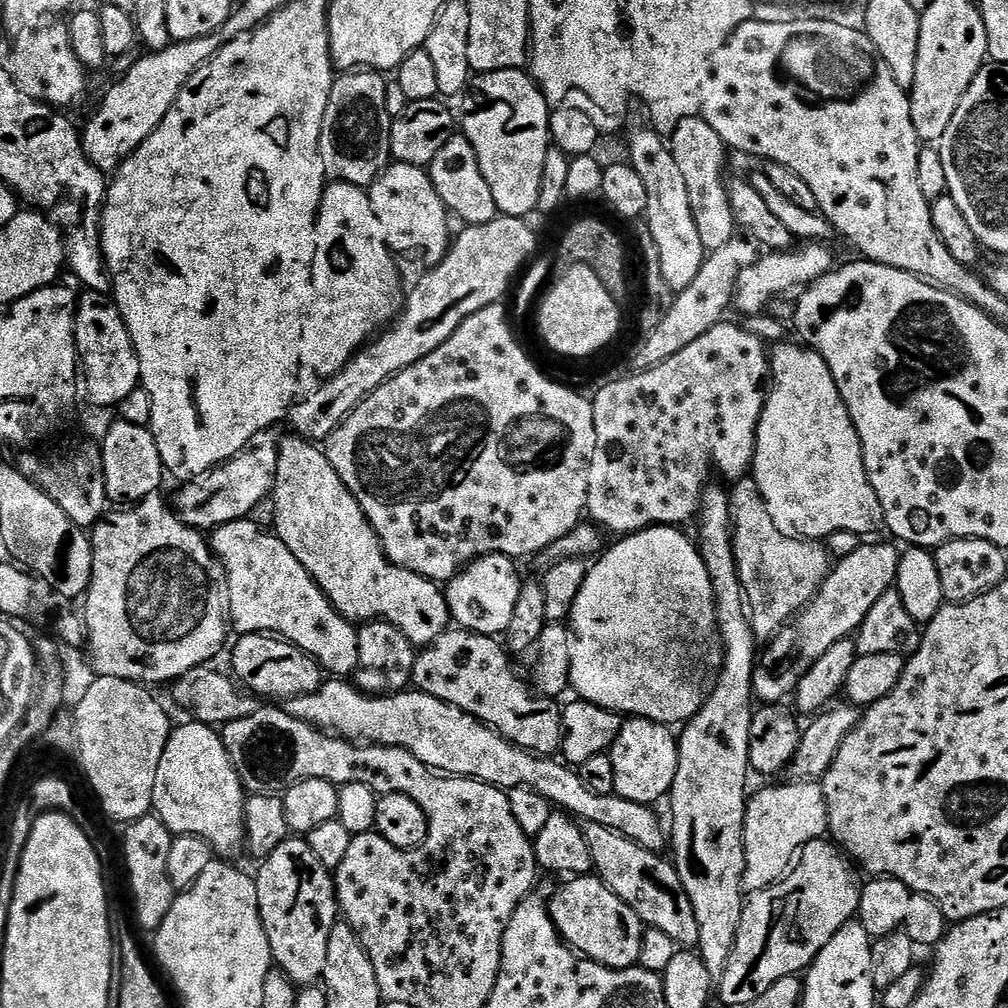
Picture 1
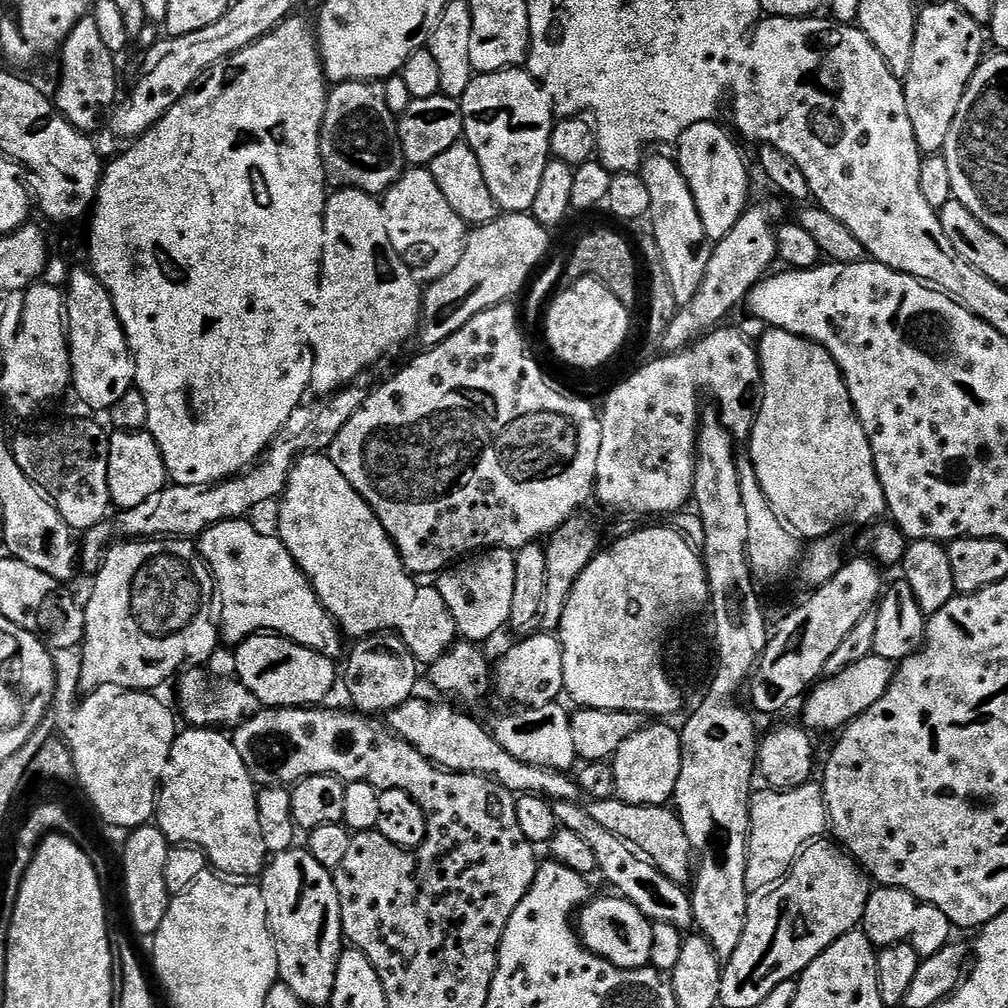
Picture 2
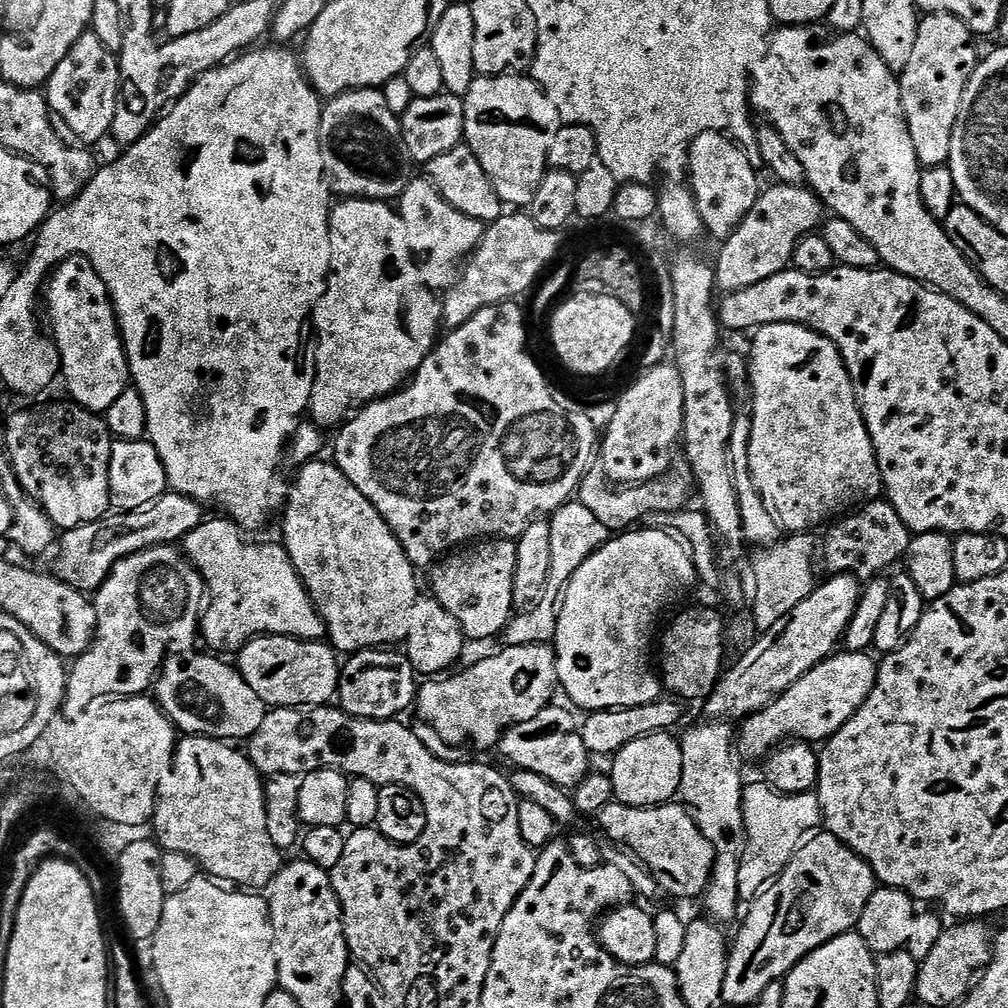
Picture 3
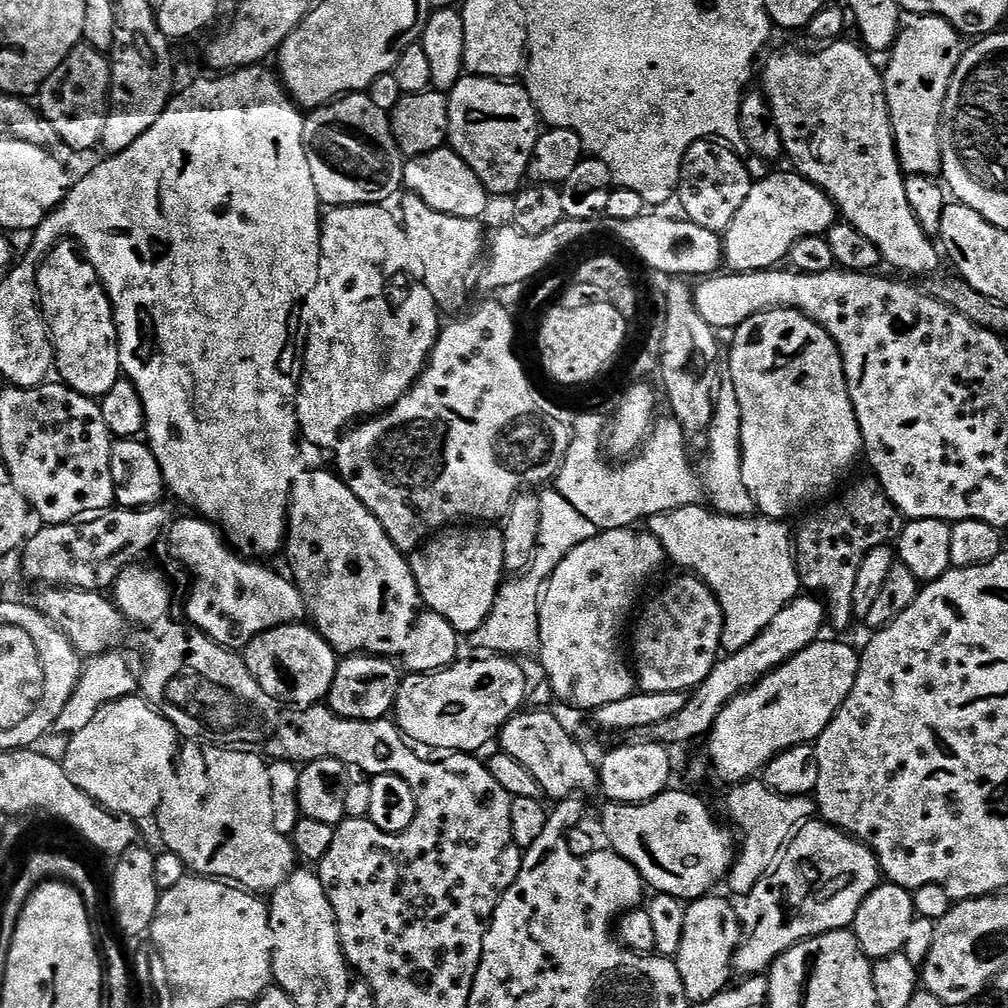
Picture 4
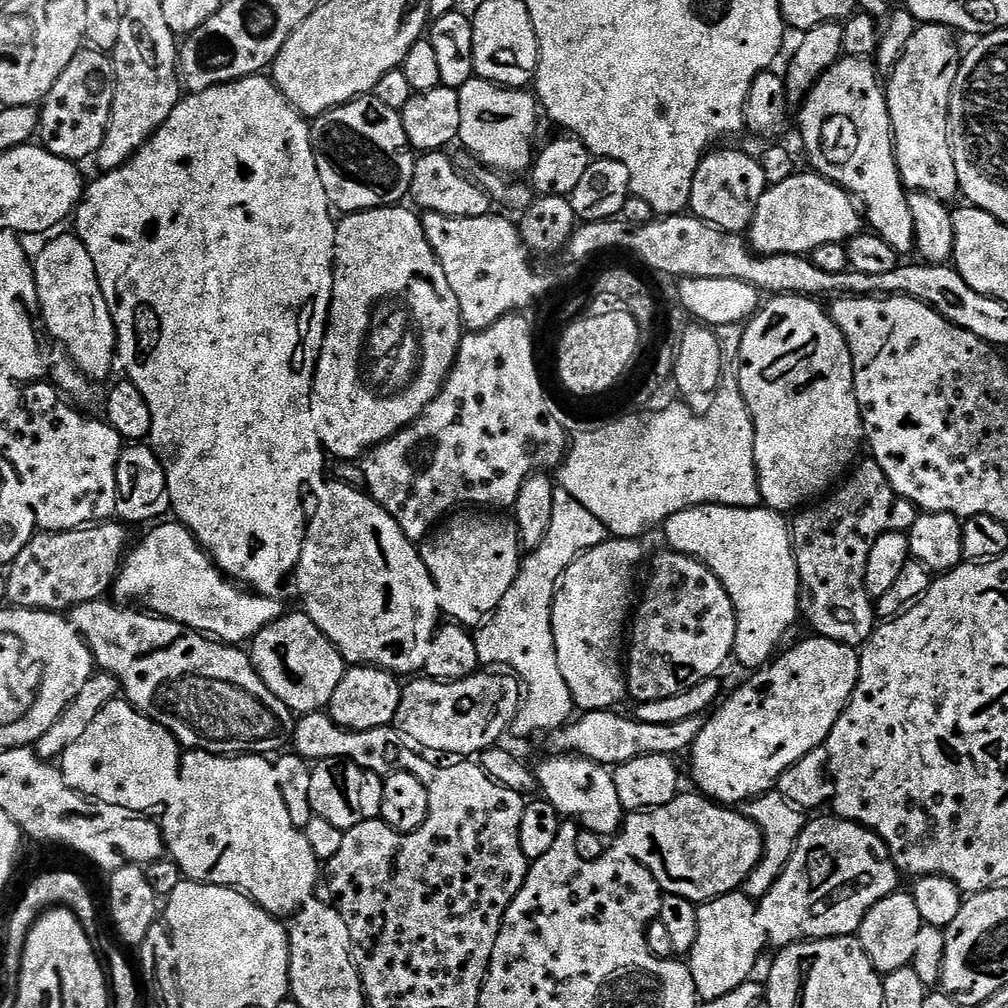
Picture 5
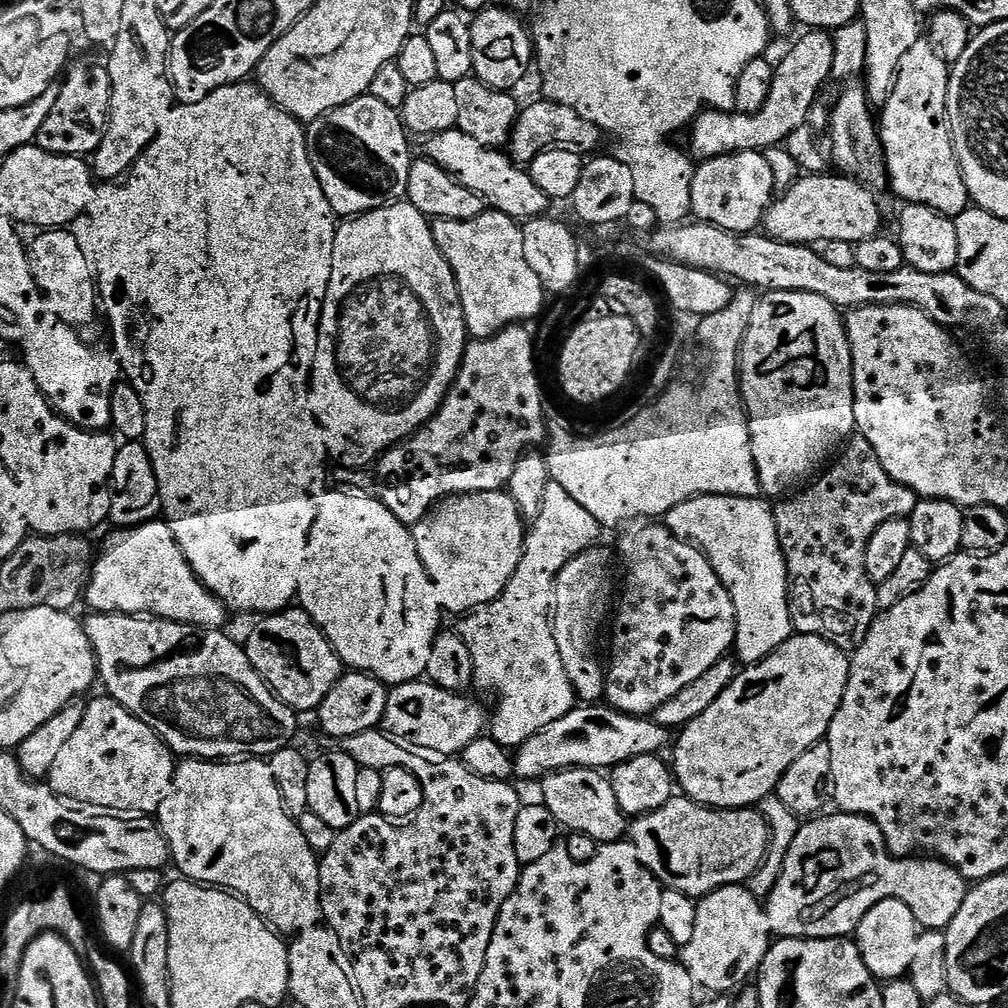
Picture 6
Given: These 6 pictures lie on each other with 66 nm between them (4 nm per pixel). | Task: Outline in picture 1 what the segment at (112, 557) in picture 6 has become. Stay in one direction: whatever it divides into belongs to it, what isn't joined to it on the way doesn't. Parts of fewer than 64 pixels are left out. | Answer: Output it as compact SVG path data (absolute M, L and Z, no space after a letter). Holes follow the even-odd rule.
M249 518L226 522L210 536L212 552L220 559L228 579L231 627L240 634L258 632L288 640L313 656L325 673L336 678L351 677L360 667L357 625L337 612L288 547L254 521Z

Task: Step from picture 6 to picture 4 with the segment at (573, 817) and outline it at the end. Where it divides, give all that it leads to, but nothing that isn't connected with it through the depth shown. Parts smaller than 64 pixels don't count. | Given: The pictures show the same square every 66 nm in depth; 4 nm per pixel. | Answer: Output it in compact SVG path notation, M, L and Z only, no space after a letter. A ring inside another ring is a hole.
M528 712L517 714L508 721L508 724L500 731L498 737L499 747L509 756L518 762L522 762L522 766L526 766L526 770L530 770L530 774L534 774L534 778L538 778L538 782L542 786L544 796L550 798L553 796L558 802L564 802L567 796L572 796L575 792L592 792L598 788L598 768L590 757L584 753L584 748L564 729L564 724L552 712Z

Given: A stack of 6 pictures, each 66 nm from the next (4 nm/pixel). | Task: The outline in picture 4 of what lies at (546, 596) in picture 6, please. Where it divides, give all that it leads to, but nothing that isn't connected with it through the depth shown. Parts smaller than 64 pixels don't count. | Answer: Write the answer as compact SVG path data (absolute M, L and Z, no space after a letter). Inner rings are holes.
M549 490L548 493L543 493L542 503L544 506L544 529L540 532L540 546L532 559L530 567L519 578L512 578L516 580L509 579L501 587L500 596L496 599L496 605L492 608L492 613L488 616L487 622L474 633L475 639L480 639L481 646L489 648L489 653L503 654L508 658L524 658L527 652L532 652L536 647L541 647L542 609L546 604L546 582L552 579L552 575L556 573L556 567L568 555L571 548L576 548L582 542L594 538L598 531L594 522L590 522L590 518L584 518L560 492Z

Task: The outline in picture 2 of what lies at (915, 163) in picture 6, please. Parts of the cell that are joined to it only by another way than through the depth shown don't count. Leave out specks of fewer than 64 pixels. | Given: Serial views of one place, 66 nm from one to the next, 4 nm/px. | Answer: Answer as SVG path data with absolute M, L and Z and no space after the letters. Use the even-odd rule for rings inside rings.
M951 2L919 9L914 54L902 83L906 94L906 114L910 114L910 126L914 126L914 138L921 153L936 154L943 149L954 114L958 114L962 94L985 55L984 40L986 44L986 32L981 24Z

